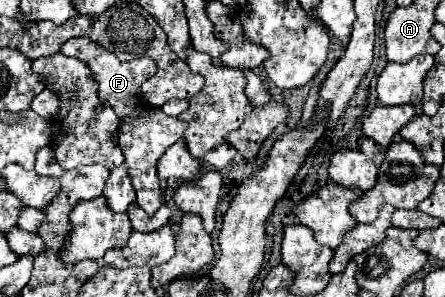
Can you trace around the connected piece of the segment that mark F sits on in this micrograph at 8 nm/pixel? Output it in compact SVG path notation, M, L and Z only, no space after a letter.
M76 37L76 39L66 41L60 51L66 57L76 57L76 59L84 61L86 65L90 65L90 69L94 73L94 79L98 83L98 99L100 99L98 111L102 111L106 105L110 105L118 117L128 117L130 113L136 113L138 105L142 105L140 87L146 79L150 79L156 73L156 63L150 57L120 61L116 55L108 53L106 49L102 49L100 45L96 45L94 41L86 39L86 37Z

